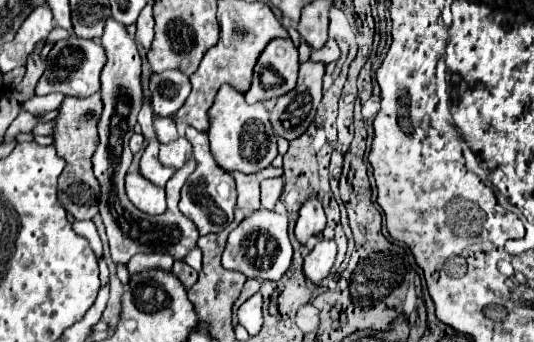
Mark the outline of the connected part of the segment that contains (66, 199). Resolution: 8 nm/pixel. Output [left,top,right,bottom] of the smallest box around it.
[54,94,102,220]

